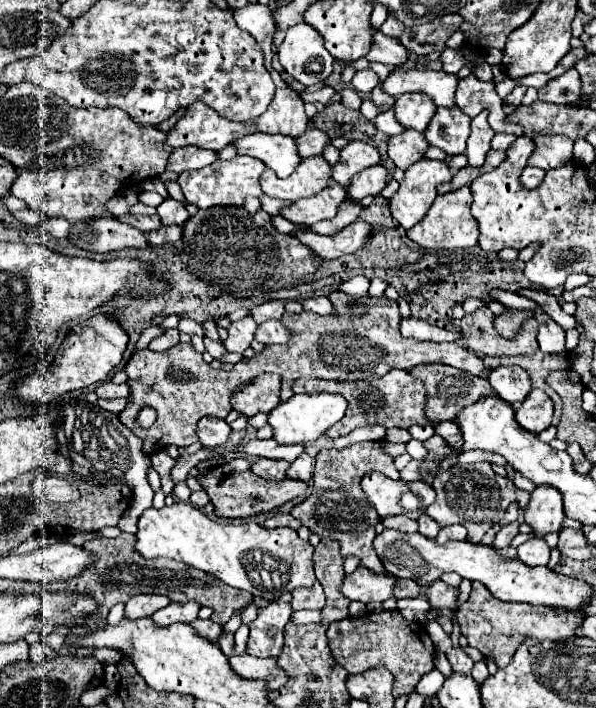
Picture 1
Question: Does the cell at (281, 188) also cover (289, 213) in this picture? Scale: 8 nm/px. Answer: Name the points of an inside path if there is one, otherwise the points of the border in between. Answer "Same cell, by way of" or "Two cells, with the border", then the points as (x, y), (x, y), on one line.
Two cells, with the border (292, 202), (314, 197), (319, 191), (326, 189), (331, 181)

